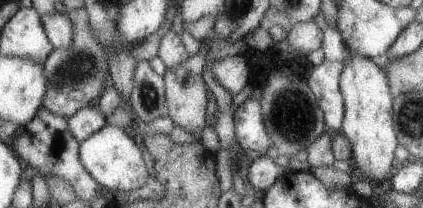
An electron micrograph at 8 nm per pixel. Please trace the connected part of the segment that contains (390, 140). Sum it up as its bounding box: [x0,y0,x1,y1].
[340,47,400,186]

